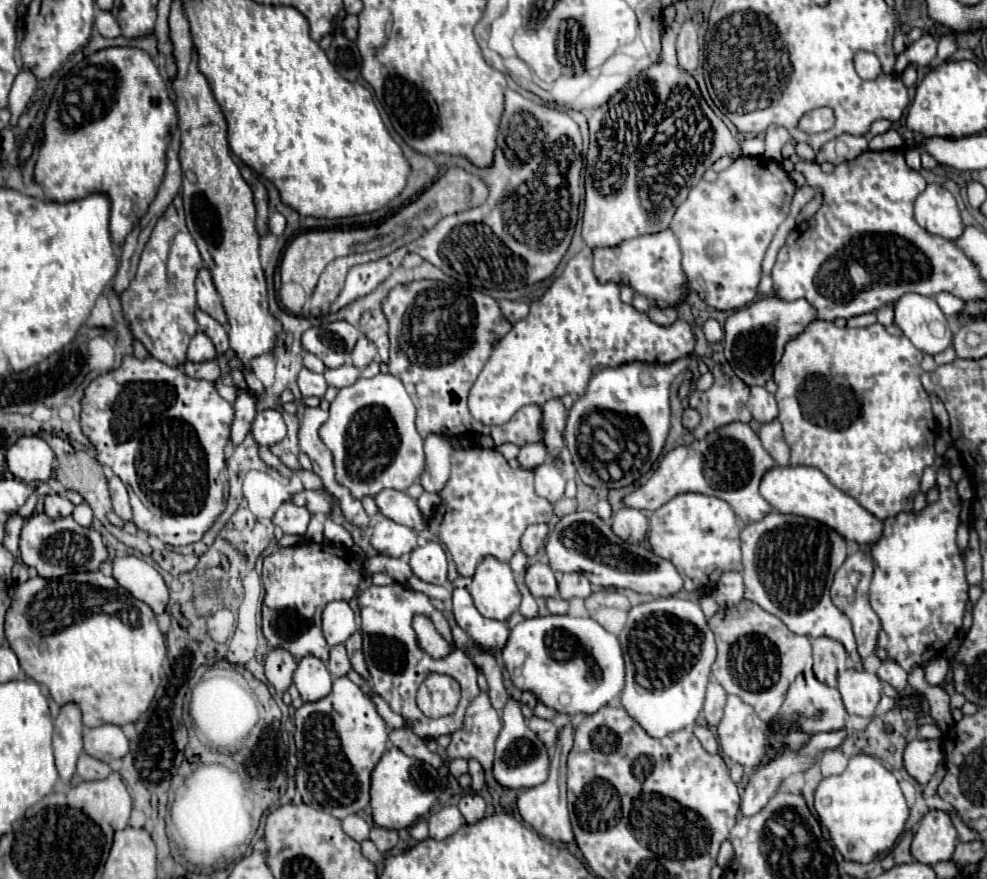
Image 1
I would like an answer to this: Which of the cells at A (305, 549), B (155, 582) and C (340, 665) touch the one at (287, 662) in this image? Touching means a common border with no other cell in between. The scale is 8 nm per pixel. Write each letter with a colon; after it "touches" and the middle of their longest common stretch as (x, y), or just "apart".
A: touches (284, 649)
B: apart
C: apart

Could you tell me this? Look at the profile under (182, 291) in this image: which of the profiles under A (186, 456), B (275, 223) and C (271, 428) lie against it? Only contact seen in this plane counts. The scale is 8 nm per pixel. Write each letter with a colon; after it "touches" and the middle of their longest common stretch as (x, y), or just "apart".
A: touches (162, 362)
B: apart
C: apart

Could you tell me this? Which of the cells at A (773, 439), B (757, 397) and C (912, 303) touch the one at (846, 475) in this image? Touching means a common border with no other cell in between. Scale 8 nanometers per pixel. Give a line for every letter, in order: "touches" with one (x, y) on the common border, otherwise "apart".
A: touches (785, 440)
B: touches (777, 405)
C: touches (912, 344)

